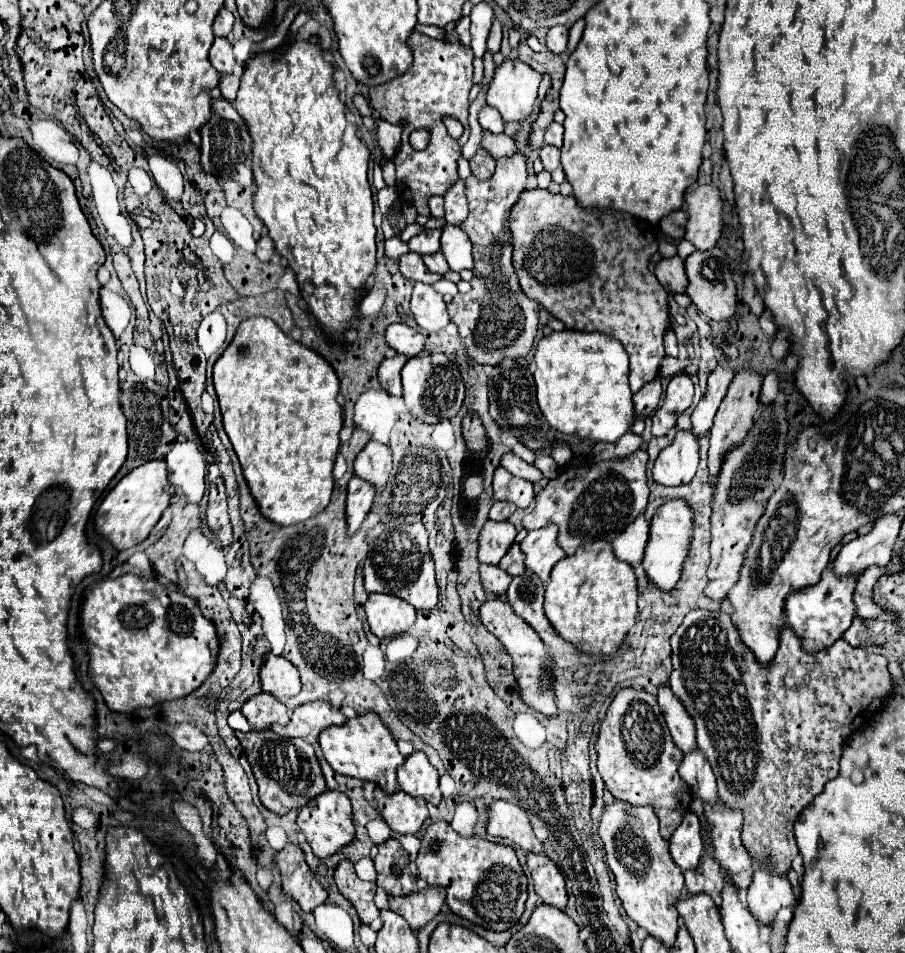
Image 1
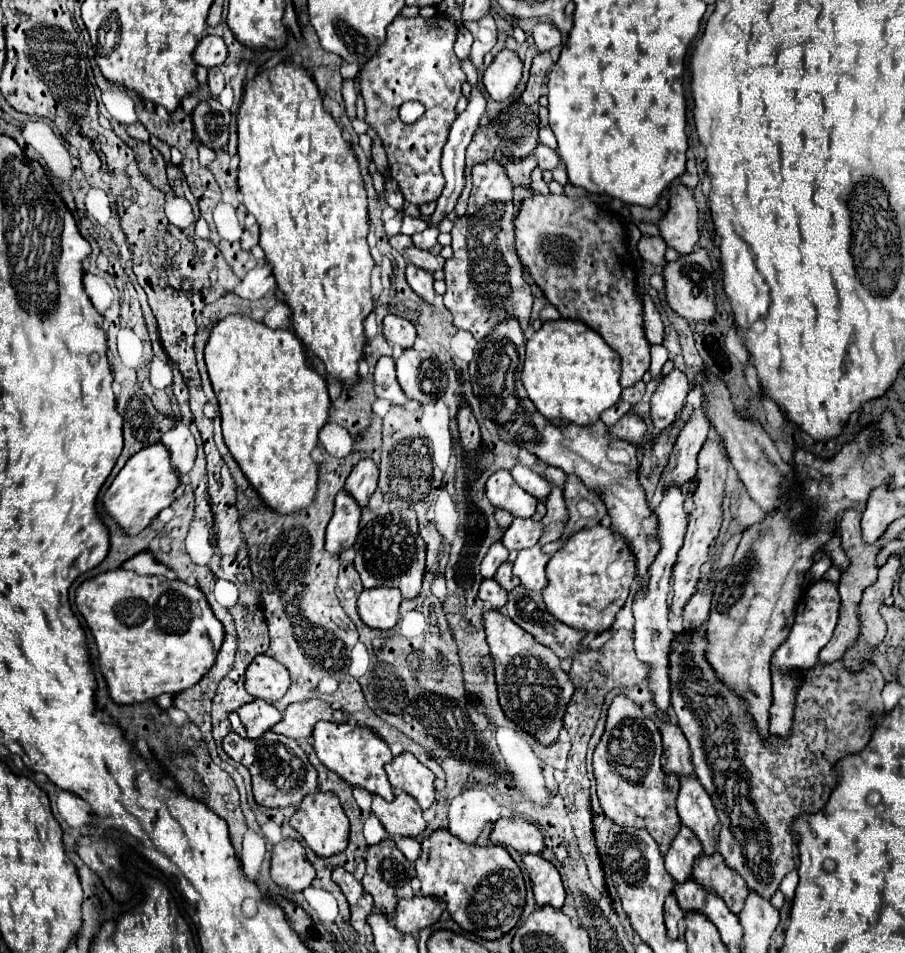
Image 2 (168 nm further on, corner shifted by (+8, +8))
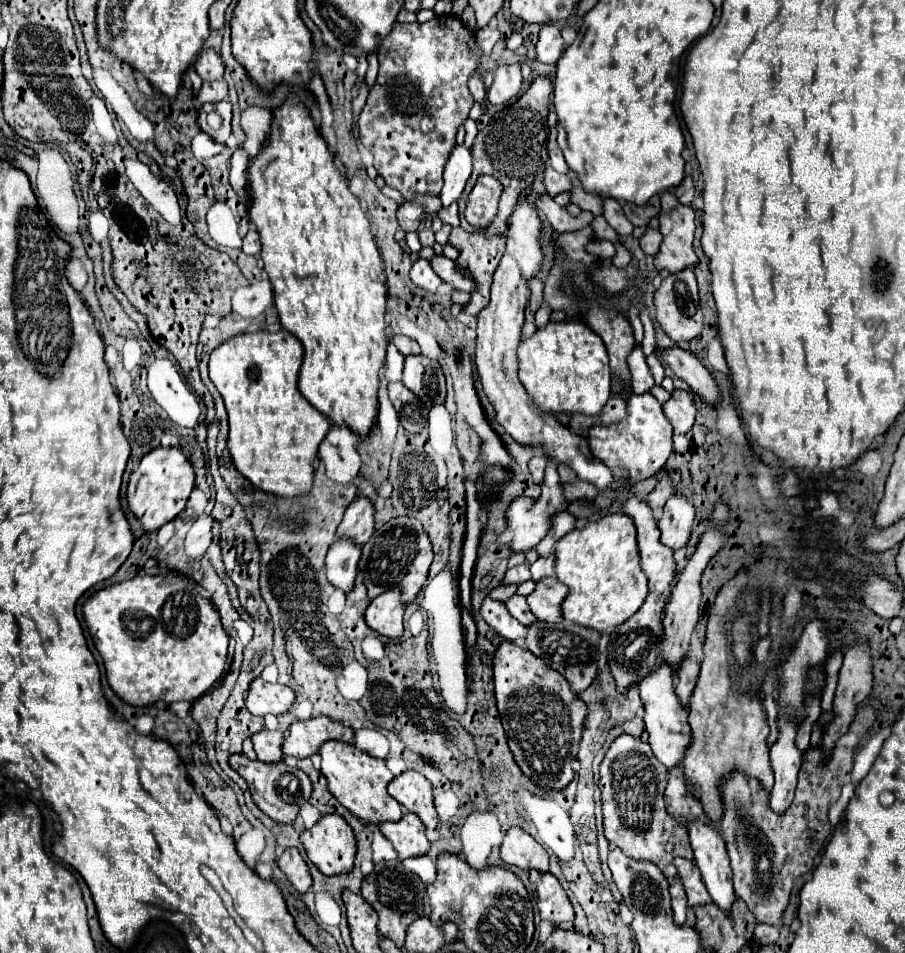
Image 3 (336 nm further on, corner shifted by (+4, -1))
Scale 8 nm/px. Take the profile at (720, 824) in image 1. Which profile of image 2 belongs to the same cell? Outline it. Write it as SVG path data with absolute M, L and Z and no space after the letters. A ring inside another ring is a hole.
M719 852L713 858L711 856L707 858L701 854L701 860L695 862L693 876L695 876L697 884L701 884L707 890L713 890L717 896L721 896L723 902L727 904L727 908L731 908L731 912L735 912L735 914L741 912L745 898L749 894L747 884L737 872L731 872L731 868L727 868L723 864Z

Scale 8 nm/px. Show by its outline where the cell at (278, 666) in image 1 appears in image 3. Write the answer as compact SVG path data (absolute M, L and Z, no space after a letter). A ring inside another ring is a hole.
M257 677L247 691L245 705L253 715L279 715L291 709L295 701L295 693L291 687L281 685L281 683L267 683L261 677Z

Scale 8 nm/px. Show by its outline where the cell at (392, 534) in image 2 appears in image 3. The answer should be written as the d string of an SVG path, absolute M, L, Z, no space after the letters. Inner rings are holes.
M393 517L383 527L373 531L367 545L361 547L359 573L363 575L363 581L367 585L369 599L375 599L377 595L391 591L393 587L399 587L403 603L413 603L427 579L431 561L431 543L421 523L415 517Z

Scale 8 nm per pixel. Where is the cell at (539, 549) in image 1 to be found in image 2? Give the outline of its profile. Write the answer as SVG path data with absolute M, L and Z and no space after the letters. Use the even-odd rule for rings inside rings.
M541 546L523 550L519 552L513 564L513 574L521 580L521 584L527 590L541 592L547 586L547 574L545 574L547 562L549 562L549 556L541 552Z

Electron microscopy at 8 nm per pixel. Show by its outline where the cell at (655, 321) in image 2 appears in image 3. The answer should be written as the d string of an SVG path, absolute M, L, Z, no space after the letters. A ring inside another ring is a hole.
M651 353L649 357L647 357L647 363L649 363L649 369L651 369L651 373L653 373L653 377L655 377L655 383L657 385L661 385L661 381L663 381L663 363L661 363L661 359L655 355L655 353Z

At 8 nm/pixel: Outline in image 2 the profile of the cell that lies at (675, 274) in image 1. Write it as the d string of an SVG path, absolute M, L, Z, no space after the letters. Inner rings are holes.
M643 234L639 244L637 244L639 252L641 252L641 258L643 260L649 260L651 264L665 264L665 250L667 246L663 244L663 238L661 236L649 236L649 234Z

